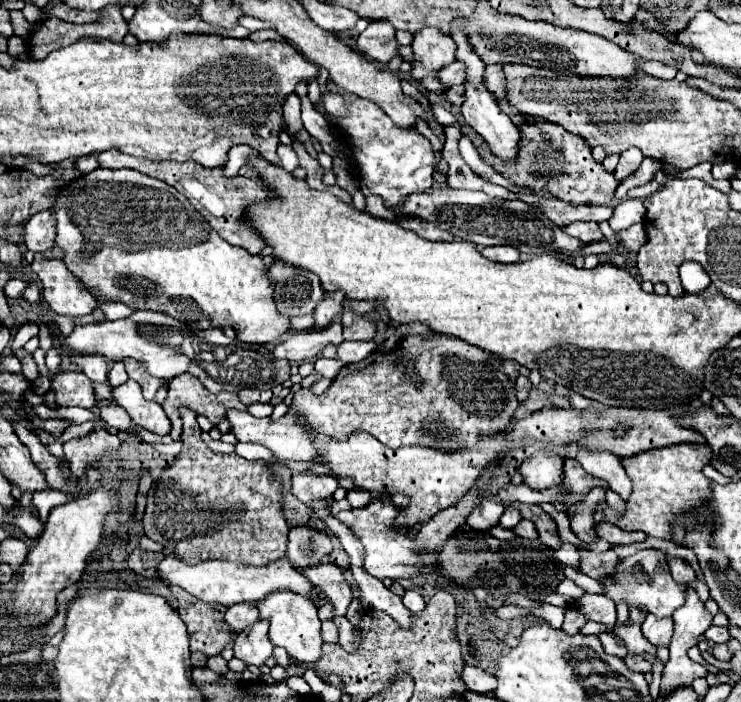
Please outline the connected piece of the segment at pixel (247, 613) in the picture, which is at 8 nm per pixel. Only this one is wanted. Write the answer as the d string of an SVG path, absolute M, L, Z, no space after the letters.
M241 602L241 604L233 604L227 608L225 612L225 622L235 630L235 632L243 632L245 628L249 628L251 624L255 624L257 620L257 608L251 602Z

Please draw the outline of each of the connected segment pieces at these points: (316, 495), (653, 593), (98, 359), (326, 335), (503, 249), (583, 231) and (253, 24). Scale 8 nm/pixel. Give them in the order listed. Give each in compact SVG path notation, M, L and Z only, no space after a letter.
M293 474L293 486L291 492L297 500L309 504L313 500L325 500L325 496L333 496L337 490L337 480L333 476L325 474Z
M641 550L629 558L619 560L615 566L615 572L609 574L607 578L601 580L601 586L605 588L605 596L611 598L615 604L625 602L629 608L635 606L637 610L645 608L647 612L655 614L657 618L667 618L671 616L677 608L683 606L685 602L685 586L677 584L667 566L667 558L663 550Z
M71 356L71 360L81 364L93 382L107 382L107 362L103 356Z
M333 322L331 326L327 326L327 328L323 328L323 330L295 332L295 334L291 334L289 340L283 340L283 342L275 344L273 356L285 358L285 360L289 360L289 362L303 362L303 360L317 358L319 352L321 352L329 342L331 342L331 344L337 344L337 346L343 342L341 322Z
M485 246L481 248L481 254L493 262L503 262L503 264L513 264L519 260L519 252L513 246Z
M571 222L567 226L561 226L569 236L581 240L581 242L597 242L603 240L603 234L599 230L597 222Z
M245 15L239 18L238 24L252 31L272 28L271 24L269 24L268 22L263 22L257 18L245 16Z

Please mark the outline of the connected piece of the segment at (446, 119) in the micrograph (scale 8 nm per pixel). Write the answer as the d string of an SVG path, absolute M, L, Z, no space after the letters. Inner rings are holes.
M435 104L435 106L433 106L433 118L435 118L435 122L439 122L441 126L447 126L447 124L457 122L457 118L455 118L445 106L441 106L441 104Z

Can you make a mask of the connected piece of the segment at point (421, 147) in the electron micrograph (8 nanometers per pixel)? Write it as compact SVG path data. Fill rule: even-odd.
M333 80L327 82L329 90L337 92L349 110L345 116L333 116L325 114L327 122L339 130L339 134L347 140L353 158L359 166L359 176L365 186L377 196L383 198L385 204L397 206L401 198L405 198L411 192L425 192L433 186L433 162L435 154L431 148L431 142L417 134L415 128L401 128L393 124L393 120L373 102L363 100L359 96L353 96L351 92L341 90Z

